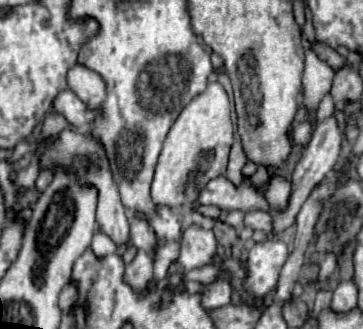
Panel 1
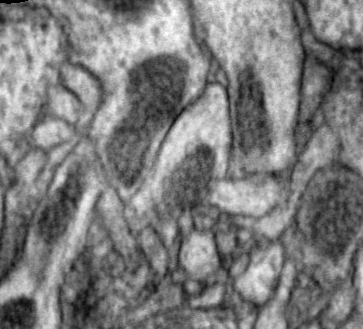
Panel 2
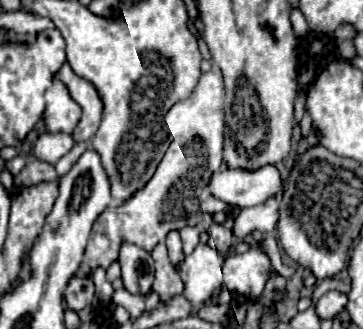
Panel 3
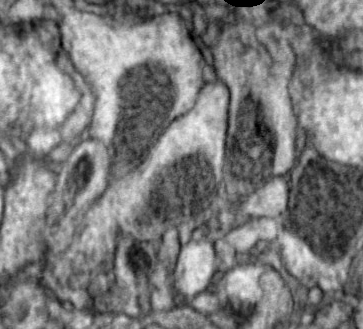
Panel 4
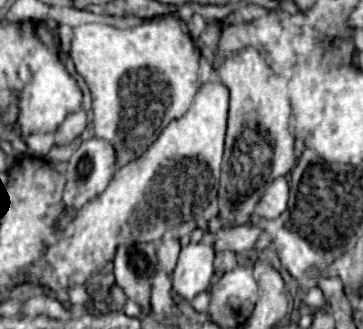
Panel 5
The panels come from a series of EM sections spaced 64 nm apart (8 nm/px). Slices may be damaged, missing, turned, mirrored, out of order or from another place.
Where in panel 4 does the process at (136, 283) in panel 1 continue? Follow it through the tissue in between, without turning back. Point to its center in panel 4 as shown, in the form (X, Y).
(130, 304)

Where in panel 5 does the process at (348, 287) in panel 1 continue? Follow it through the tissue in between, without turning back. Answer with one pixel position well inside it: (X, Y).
(323, 324)

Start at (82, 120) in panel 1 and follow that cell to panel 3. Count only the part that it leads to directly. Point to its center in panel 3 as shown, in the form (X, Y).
(63, 115)

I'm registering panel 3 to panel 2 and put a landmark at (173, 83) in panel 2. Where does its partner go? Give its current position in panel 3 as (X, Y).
(168, 72)

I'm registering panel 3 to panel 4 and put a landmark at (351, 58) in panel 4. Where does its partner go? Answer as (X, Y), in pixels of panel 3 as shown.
(346, 47)

